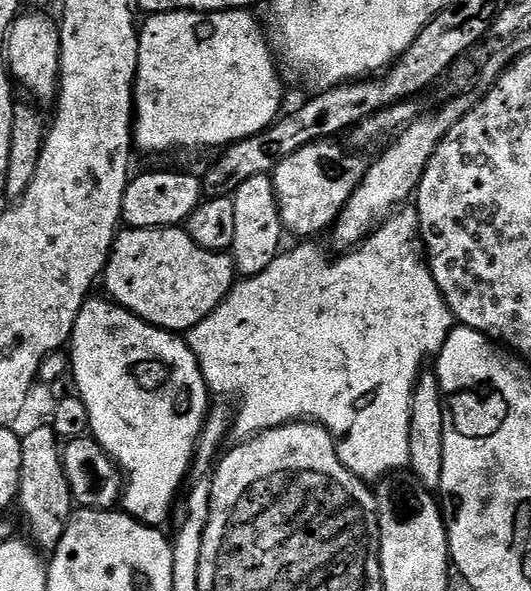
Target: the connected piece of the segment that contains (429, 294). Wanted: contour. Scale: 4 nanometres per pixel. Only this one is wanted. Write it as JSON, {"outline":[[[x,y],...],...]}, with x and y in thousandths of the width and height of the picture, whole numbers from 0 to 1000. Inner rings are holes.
{"outline":[[[766,345],[746,354],[734,369],[701,389],[674,416],[646,426],[640,437],[616,437],[614,426],[605,418],[591,416],[593,413],[591,408],[578,406],[569,413],[556,413],[563,416],[552,418],[550,423],[535,421],[499,460],[444,475],[420,504],[418,514],[401,528],[394,528],[394,535],[386,535],[379,548],[350,560],[348,570],[360,594],[375,606],[375,621],[390,645],[392,662],[399,668],[429,667],[431,672],[443,673],[444,684],[450,685],[450,695],[444,692],[439,701],[439,734],[444,734],[450,745],[478,741],[482,734],[495,734],[524,721],[542,721],[546,714],[599,714],[631,743],[642,785],[650,785],[650,792],[659,795],[667,807],[721,812],[757,797],[751,794],[757,788],[761,794],[774,780],[774,680],[798,624],[797,611],[810,599],[812,604],[825,601],[827,591],[861,550],[857,530],[846,521],[831,487],[823,487],[823,474],[814,467],[812,452],[800,442],[789,357],[780,347]]]}

